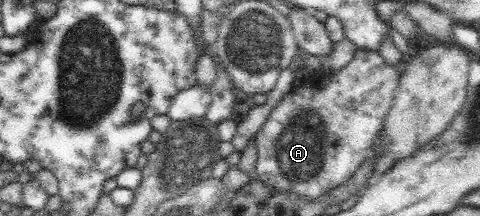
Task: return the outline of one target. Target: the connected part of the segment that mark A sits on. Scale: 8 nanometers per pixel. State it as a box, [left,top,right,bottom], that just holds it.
[254,49,401,198]

